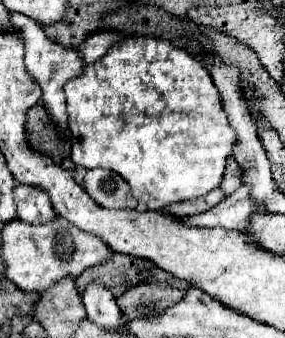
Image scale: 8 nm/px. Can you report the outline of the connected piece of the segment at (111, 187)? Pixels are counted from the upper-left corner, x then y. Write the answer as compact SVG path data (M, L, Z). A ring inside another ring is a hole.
M103 168L87 170L83 188L103 208L135 208L137 206L137 200L133 198L129 184L111 170L103 170Z

